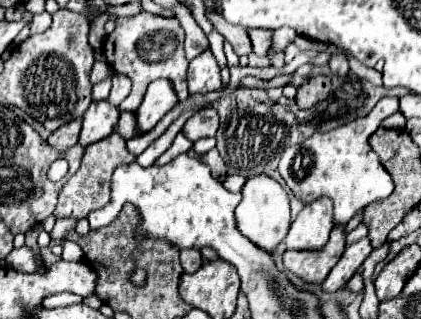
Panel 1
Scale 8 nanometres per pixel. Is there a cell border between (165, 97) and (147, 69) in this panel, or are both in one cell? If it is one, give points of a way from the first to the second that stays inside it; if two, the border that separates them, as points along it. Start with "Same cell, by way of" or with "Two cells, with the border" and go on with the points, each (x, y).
Two cells, with the border (135, 113), (136, 109), (142, 104), (147, 88), (156, 79), (170, 80), (179, 102)

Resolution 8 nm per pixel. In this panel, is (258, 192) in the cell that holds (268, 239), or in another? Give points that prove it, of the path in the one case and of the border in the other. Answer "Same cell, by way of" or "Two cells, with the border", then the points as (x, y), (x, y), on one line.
Same cell, by way of (264, 216)

